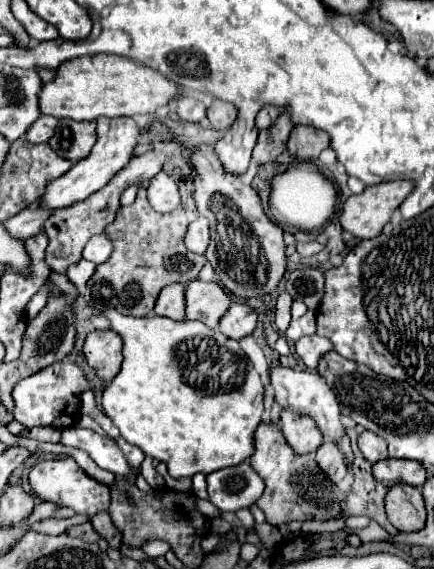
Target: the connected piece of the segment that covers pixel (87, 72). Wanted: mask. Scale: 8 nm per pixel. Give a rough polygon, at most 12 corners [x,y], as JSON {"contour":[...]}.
{"contour":[[116,55],[68,59],[40,89],[56,119],[150,115],[180,87]]}

